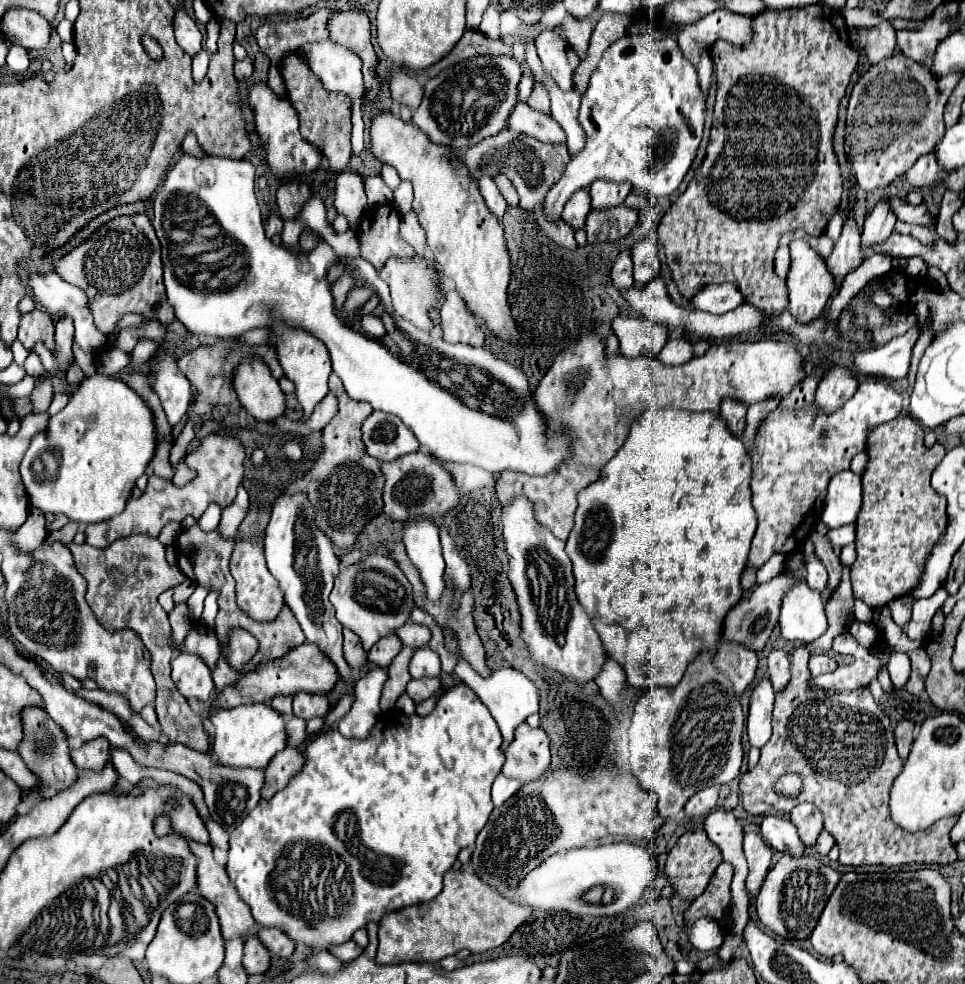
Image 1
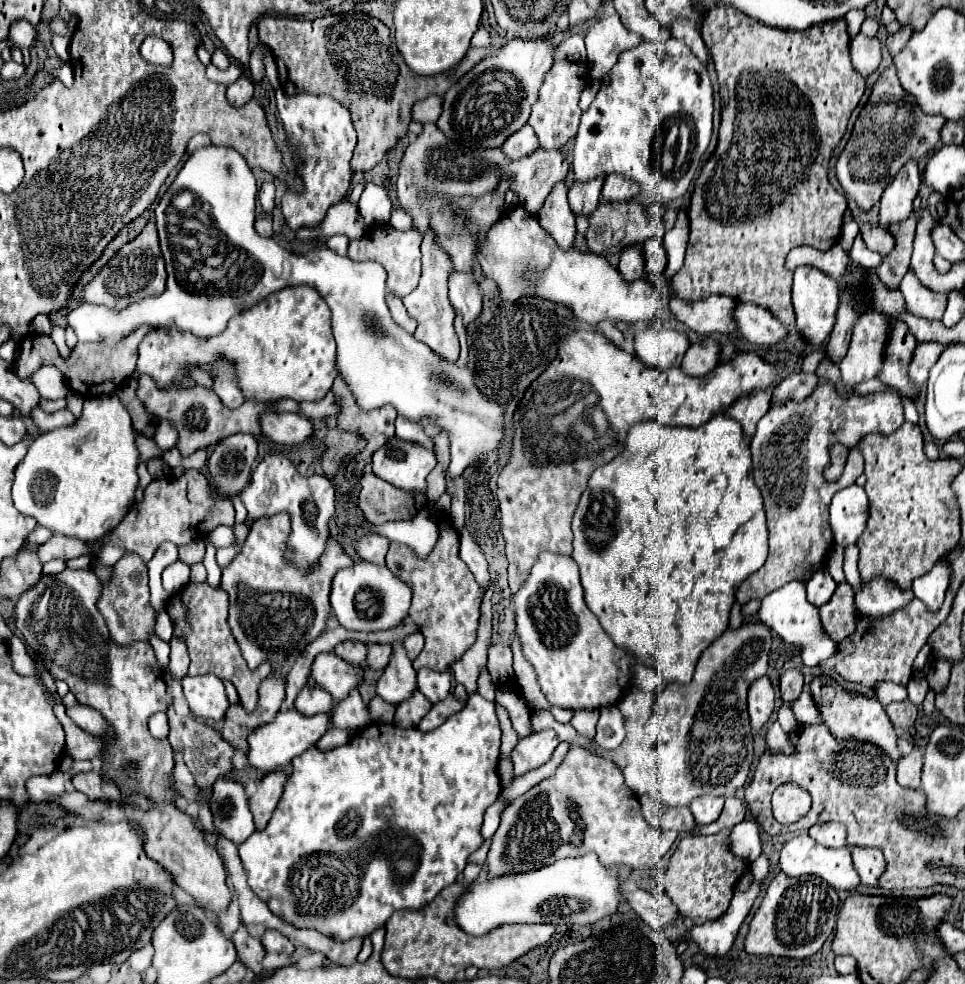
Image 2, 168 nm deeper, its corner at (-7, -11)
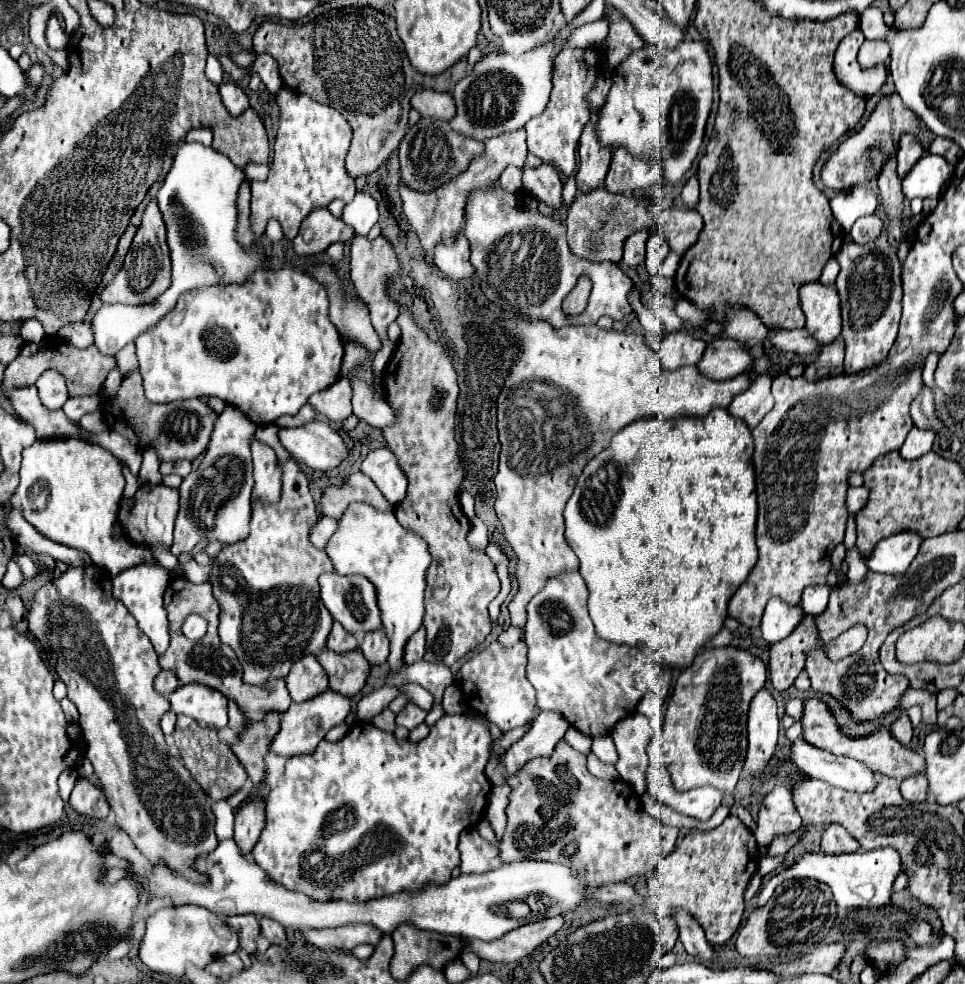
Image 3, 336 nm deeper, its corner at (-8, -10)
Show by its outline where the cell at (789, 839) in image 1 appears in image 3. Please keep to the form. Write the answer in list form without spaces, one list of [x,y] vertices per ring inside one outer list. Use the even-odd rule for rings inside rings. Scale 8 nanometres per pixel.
[[[877,848],[877,850],[865,850],[865,852],[851,852],[851,854],[821,854],[821,852],[803,852],[795,864],[773,876],[759,894],[759,906],[763,906],[777,884],[789,880],[789,878],[815,878],[819,882],[825,882],[841,912],[849,912],[853,908],[865,908],[865,906],[883,906],[891,900],[891,884],[895,876],[901,872],[901,858],[897,850],[893,848]]]

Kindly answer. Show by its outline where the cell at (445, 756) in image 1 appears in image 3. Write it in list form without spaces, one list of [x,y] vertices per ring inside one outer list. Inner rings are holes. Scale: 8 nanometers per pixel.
[[[467,712],[467,714],[457,714],[449,716],[445,714],[441,720],[437,720],[431,728],[431,734],[413,744],[409,740],[395,738],[393,732],[379,730],[371,722],[357,722],[351,726],[349,734],[339,740],[339,742],[327,742],[323,740],[315,752],[311,754],[299,754],[287,760],[285,772],[281,774],[277,786],[269,792],[267,796],[267,826],[259,838],[259,842],[253,846],[251,856],[253,860],[269,874],[269,878],[287,890],[293,892],[303,892],[311,900],[347,900],[347,902],[369,902],[375,898],[385,898],[393,896],[399,892],[417,892],[425,888],[427,884],[447,884],[451,880],[453,868],[461,864],[461,854],[459,854],[459,836],[465,828],[469,828],[473,822],[479,822],[483,818],[483,810],[487,804],[487,794],[491,790],[491,782],[485,776],[485,766],[491,756],[491,744],[493,736],[487,728],[489,720],[483,718],[479,712]]]

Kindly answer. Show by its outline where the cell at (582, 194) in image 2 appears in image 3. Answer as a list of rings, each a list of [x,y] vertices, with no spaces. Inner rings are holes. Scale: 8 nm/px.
[[[595,112],[591,114],[579,142],[579,170],[575,174],[579,194],[587,194],[587,190],[591,192],[603,186],[611,160],[611,150],[601,150],[601,146],[597,146],[597,138],[593,138],[593,118],[597,118]]]

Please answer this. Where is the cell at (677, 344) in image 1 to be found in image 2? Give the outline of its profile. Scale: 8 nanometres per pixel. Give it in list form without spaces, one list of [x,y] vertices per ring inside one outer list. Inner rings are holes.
[[[706,337],[694,343],[682,361],[682,371],[686,375],[706,375],[720,361],[720,343],[712,337]]]

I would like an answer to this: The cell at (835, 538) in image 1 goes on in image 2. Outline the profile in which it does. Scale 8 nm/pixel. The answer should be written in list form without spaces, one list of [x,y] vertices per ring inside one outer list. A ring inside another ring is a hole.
[[[792,581],[762,599],[758,619],[764,625],[768,625],[784,643],[800,645],[802,647],[802,663],[806,667],[814,667],[822,659],[828,659],[836,651],[836,641],[832,641],[828,635],[824,635],[818,609],[812,603],[808,603],[806,599],[806,585],[802,585],[800,581]],[[768,617],[778,617],[778,619],[768,621]]]

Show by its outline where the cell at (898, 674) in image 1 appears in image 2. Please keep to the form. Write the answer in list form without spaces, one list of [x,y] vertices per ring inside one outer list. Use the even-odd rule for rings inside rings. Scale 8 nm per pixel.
[[[912,677],[906,685],[908,689],[908,699],[914,703],[914,705],[922,705],[926,693],[928,693],[928,681],[924,677]]]

